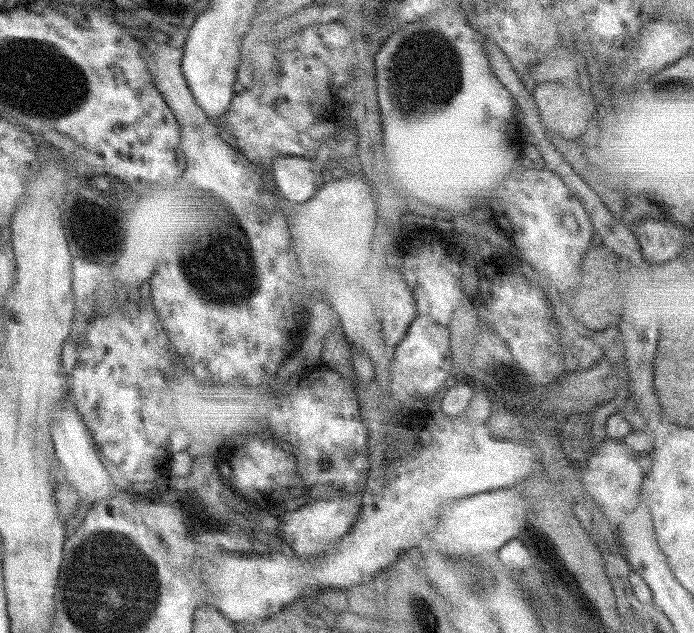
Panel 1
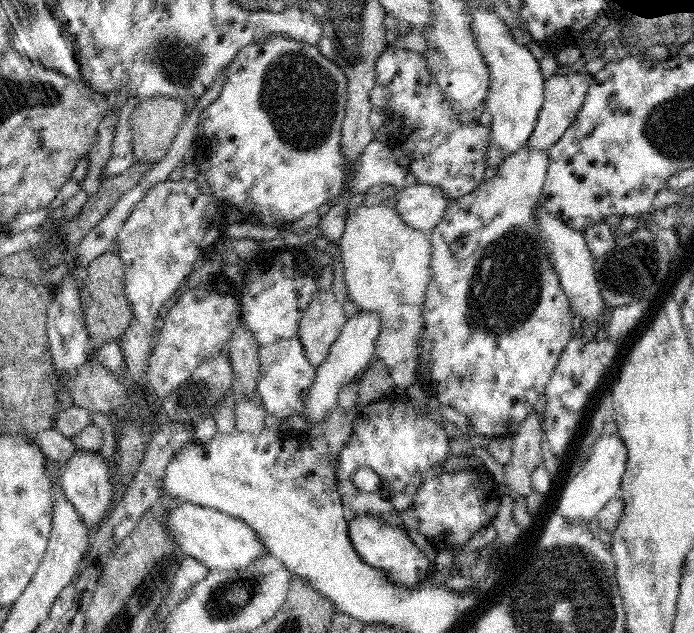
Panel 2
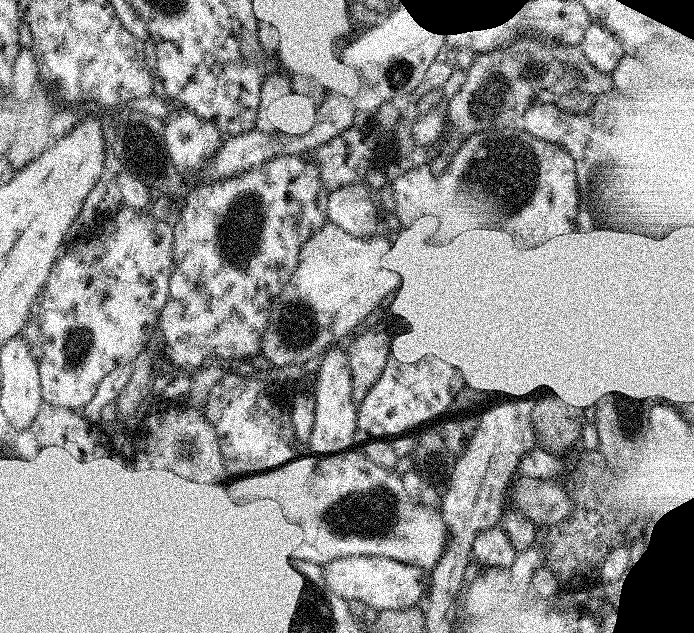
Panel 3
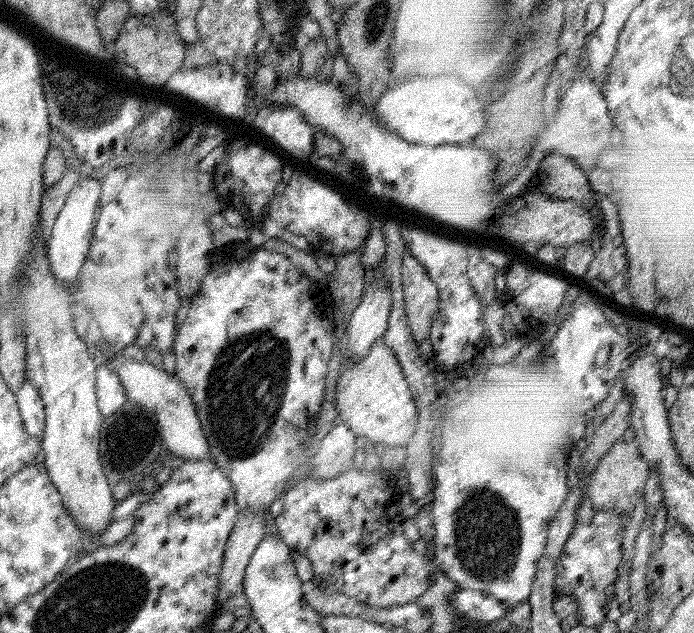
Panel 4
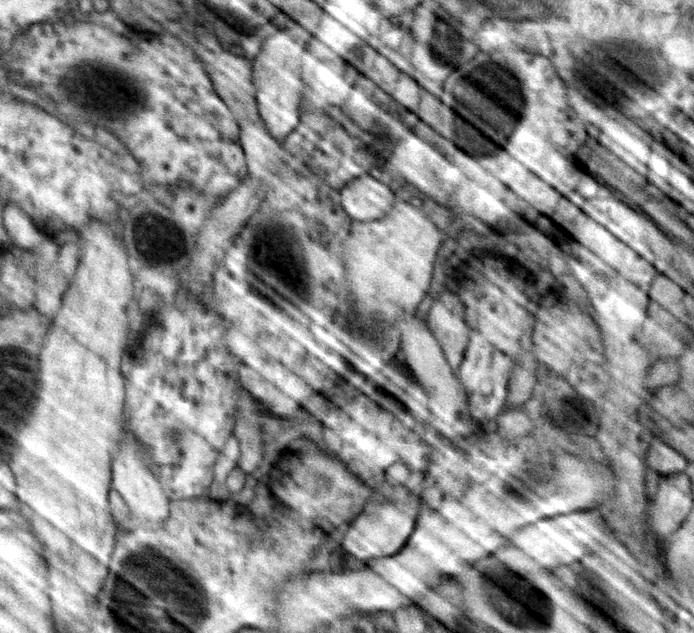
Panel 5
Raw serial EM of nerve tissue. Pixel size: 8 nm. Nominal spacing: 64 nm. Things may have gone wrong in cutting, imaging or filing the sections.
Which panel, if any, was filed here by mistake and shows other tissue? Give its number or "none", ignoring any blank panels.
none

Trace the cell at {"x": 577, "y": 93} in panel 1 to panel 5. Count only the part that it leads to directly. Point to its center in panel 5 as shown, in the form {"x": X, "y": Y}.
{"x": 627, "y": 151}

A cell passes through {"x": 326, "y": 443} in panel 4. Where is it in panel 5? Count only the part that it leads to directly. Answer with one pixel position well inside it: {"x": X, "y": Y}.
{"x": 367, "y": 199}

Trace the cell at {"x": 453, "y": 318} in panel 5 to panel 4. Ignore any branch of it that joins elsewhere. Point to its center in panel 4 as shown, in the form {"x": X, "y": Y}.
{"x": 421, "y": 299}

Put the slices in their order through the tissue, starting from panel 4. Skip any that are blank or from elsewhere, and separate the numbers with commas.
4, 1, 2, 5, 3

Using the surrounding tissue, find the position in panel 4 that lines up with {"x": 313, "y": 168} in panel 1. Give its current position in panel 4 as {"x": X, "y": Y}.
{"x": 358, "y": 458}

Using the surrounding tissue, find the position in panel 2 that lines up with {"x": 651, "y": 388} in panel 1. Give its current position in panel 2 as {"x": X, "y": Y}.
{"x": 54, "y": 396}

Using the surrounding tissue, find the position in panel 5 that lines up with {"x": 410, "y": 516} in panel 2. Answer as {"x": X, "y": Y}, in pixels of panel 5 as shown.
{"x": 355, "y": 505}

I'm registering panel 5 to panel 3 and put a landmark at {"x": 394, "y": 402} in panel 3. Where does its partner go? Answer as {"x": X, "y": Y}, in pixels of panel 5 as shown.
{"x": 488, "y": 353}

